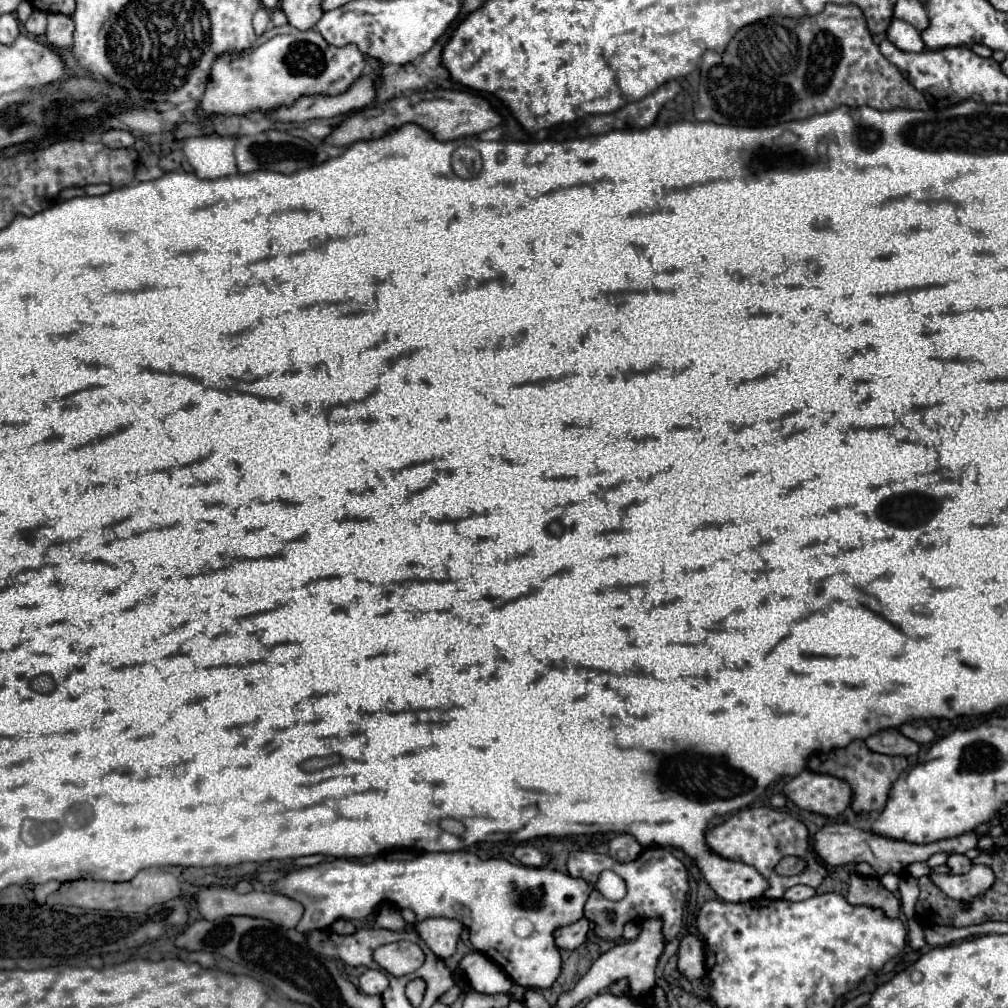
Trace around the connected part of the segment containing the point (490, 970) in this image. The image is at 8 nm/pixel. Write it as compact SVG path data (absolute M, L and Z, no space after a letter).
M472 951L470 955L466 955L460 963L460 969L468 977L472 989L476 989L478 993L508 993L514 985L512 979L480 951Z

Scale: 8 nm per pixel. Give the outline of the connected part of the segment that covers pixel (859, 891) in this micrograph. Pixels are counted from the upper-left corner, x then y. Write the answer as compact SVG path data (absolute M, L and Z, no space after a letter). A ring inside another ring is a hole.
M858 873L850 875L850 889L846 901L850 905L866 905L866 907L880 907L880 881L872 877L862 877Z

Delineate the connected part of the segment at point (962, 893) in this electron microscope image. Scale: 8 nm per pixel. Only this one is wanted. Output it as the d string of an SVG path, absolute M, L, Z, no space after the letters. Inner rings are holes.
M972 865L972 869L962 875L954 875L954 873L934 875L934 873L930 873L928 877L948 897L958 899L958 901L970 901L970 899L978 897L984 891L988 891L990 885L994 883L994 877L990 875L990 867L986 867L986 865Z

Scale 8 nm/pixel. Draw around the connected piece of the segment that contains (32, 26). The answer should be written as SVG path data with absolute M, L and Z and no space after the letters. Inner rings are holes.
M34 11L30 19L26 21L26 29L32 35L44 35L46 31L46 13L44 11Z

